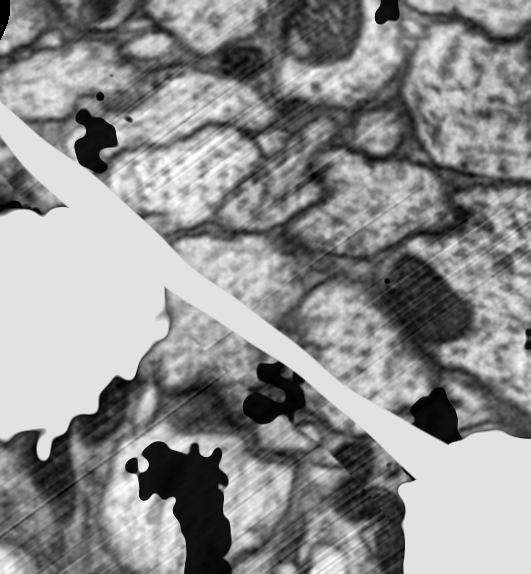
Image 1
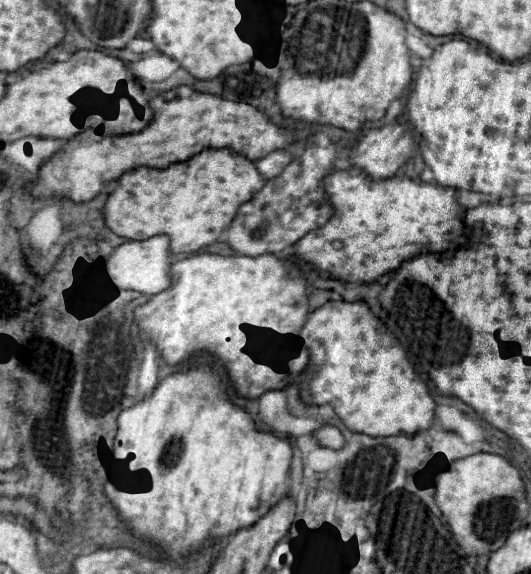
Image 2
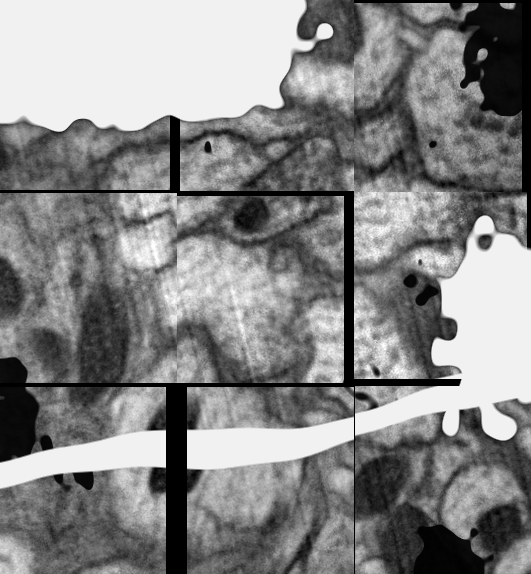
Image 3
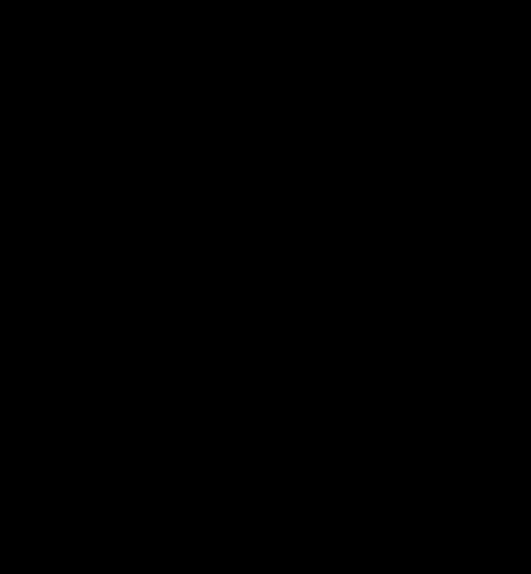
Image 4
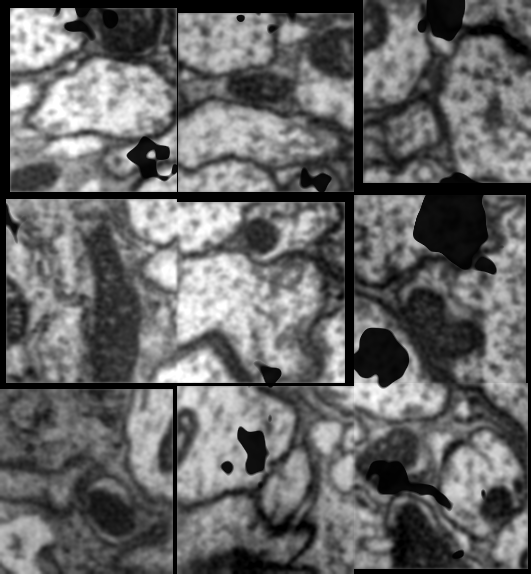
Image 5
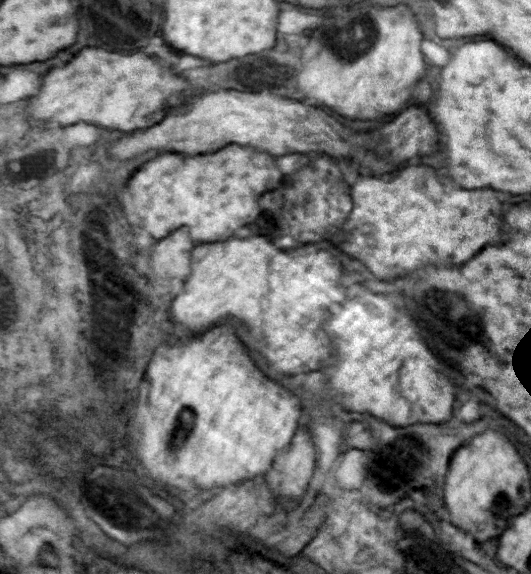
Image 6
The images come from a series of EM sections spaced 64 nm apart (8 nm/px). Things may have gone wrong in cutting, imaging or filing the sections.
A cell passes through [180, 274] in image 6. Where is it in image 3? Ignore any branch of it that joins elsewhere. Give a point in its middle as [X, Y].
[148, 247]

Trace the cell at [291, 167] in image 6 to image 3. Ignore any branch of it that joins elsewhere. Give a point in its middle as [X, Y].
[275, 151]

